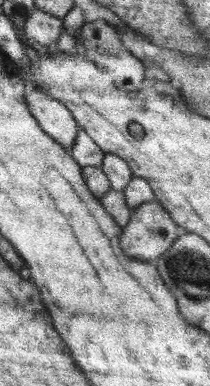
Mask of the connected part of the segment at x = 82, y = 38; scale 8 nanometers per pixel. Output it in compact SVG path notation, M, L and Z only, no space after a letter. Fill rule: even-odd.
M97 19L84 23L75 33L75 39L75 47L72 52L75 52L78 56L81 55L90 62L94 62L98 66L98 70L112 76L112 82L117 90L126 93L130 98L134 98L134 94L137 93L142 86L142 82L144 82L144 72L148 66L124 48L124 44L120 41L120 36L115 32L115 28L103 19Z

